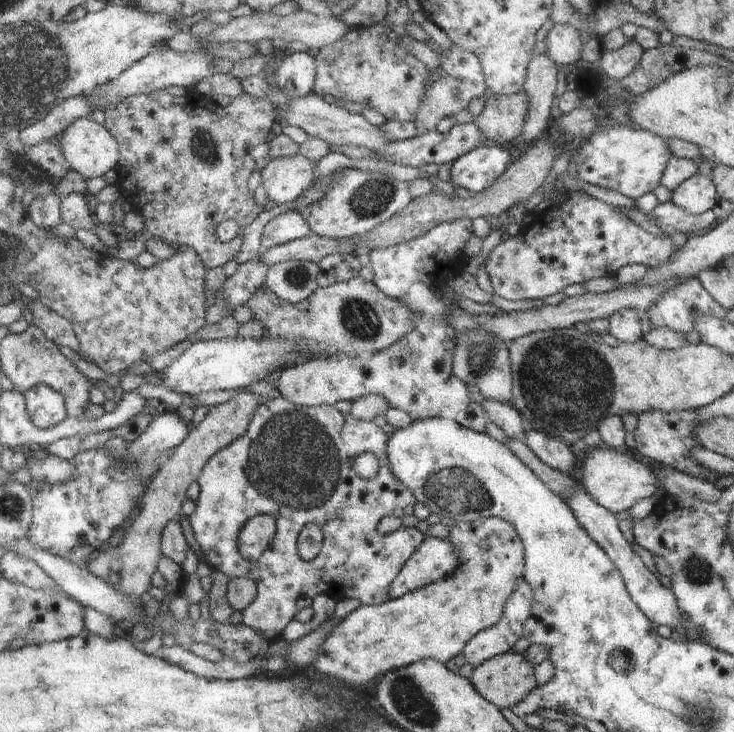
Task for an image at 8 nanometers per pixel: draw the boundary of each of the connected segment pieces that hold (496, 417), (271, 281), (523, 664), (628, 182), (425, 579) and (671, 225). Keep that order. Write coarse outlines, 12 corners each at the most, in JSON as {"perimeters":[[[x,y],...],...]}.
{"perimeters":[[[484,398],[481,406],[508,438],[525,444],[525,422],[510,404]],[[287,261],[269,267],[266,285],[293,304],[318,290],[319,265]],[[499,654],[470,678],[483,698],[517,705],[536,687],[524,654]],[[625,125],[597,130],[568,163],[578,178],[635,200],[671,152]],[[428,536],[391,584],[398,599],[455,574],[465,559]],[[669,201],[649,215],[666,235],[701,232],[716,218],[710,210],[687,214]]]}

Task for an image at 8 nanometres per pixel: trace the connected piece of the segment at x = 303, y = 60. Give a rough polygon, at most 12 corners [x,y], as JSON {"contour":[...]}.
{"contour":[[287,55],[273,77],[290,98],[316,85],[316,57]]}

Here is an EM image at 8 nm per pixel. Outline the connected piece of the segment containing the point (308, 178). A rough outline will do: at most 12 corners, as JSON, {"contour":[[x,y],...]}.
{"contour":[[299,153],[261,171],[274,205],[297,201],[313,184],[317,162]]}

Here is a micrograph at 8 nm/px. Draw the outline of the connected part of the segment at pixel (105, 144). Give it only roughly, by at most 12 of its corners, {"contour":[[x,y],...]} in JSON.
{"contour":[[91,116],[57,141],[72,169],[105,176],[122,158],[118,139]]}

